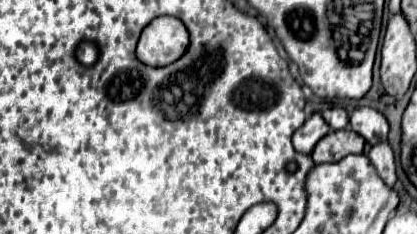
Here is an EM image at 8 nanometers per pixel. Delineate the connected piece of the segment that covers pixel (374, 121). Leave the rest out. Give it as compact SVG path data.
M363 107L363 109L355 109L355 113L349 117L349 129L361 133L365 143L377 145L379 141L387 139L389 125L379 111L371 107Z

